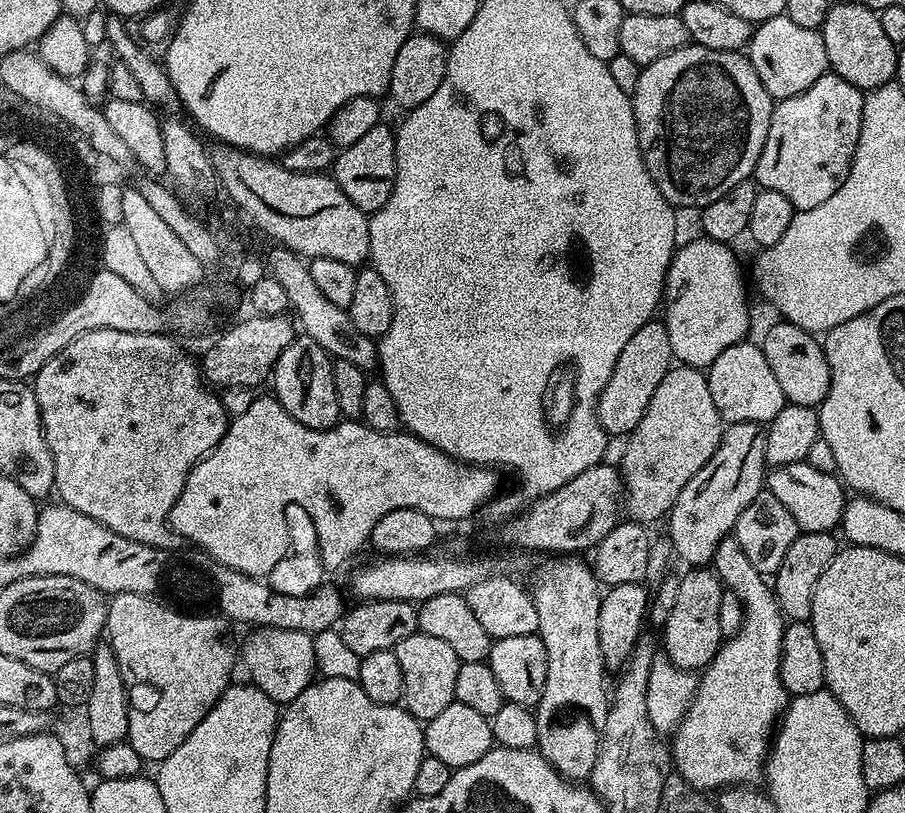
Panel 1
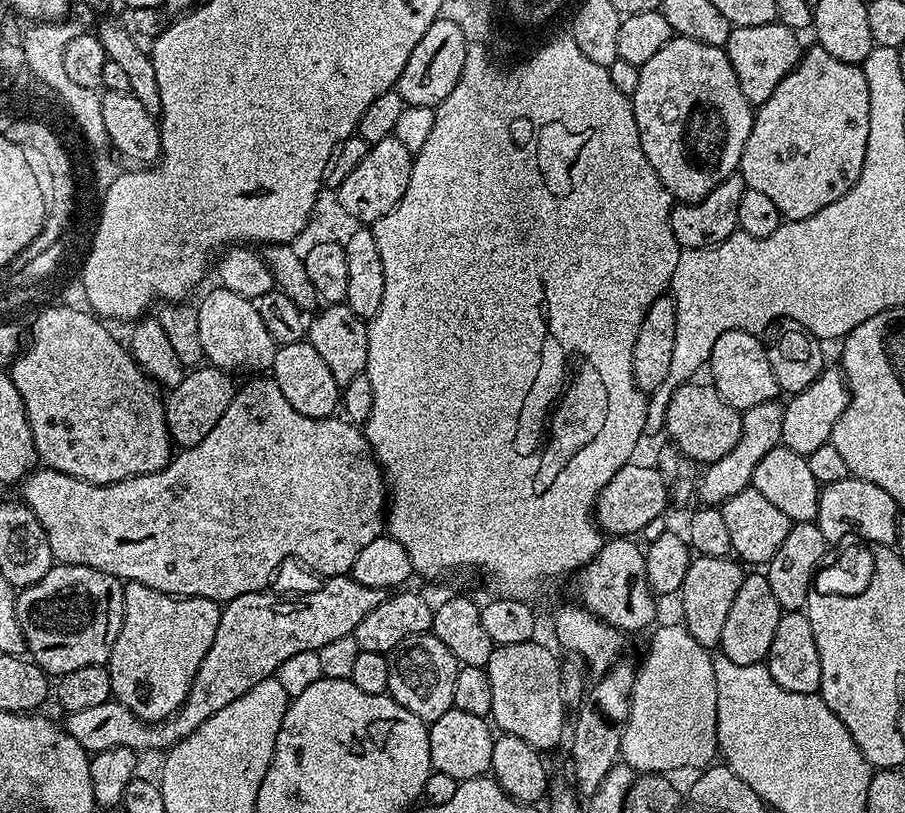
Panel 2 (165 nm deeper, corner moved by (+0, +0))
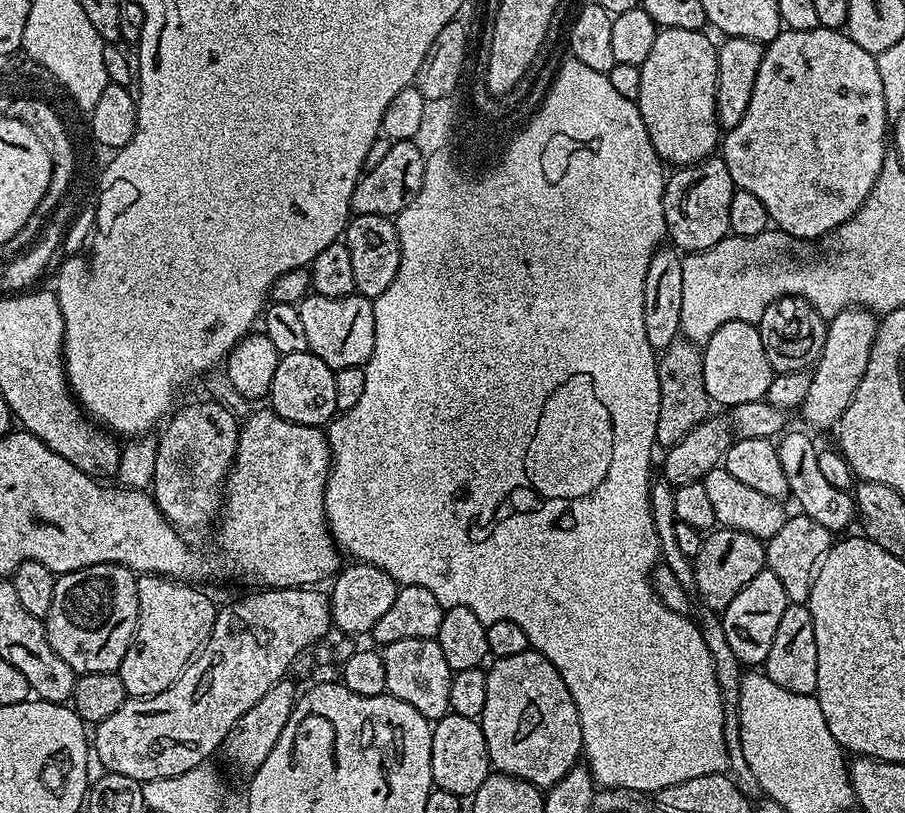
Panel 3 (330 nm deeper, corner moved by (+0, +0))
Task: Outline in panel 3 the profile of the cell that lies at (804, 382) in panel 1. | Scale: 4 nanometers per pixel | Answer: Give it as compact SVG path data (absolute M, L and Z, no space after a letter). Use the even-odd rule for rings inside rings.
M780 296L774 302L770 302L770 306L766 306L766 310L762 314L758 327L760 329L760 337L762 338L762 347L766 349L766 358L770 358L770 366L773 373L803 372L811 369L815 365L816 359L822 354L822 346L826 342L826 330L828 329L825 317L820 316L818 310L814 310L814 306L810 306L810 302L806 302L806 298L802 298L801 296Z

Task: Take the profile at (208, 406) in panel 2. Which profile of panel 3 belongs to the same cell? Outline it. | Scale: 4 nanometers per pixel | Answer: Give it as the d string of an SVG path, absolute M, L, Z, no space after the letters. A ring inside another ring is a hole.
M212 398L179 408L163 425L164 433L159 433L150 495L161 514L177 530L204 528L217 519L224 482L236 456L240 424L230 410Z

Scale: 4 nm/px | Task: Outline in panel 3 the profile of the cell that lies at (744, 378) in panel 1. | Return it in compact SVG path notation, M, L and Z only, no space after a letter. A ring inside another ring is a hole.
M726 322L726 326L718 326L718 330L714 330L714 334L710 334L708 341L702 345L702 353L706 394L713 405L725 404L731 409L739 404L763 400L767 397L774 373L770 366L770 358L766 358L766 349L762 347L760 329L757 325L746 322Z

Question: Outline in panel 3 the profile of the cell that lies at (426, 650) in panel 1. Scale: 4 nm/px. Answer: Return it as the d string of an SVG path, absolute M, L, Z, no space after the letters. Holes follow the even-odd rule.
M402 638L402 642L383 645L380 657L382 666L386 666L387 695L410 702L410 706L414 706L414 710L418 710L418 714L430 722L449 715L450 682L454 673L442 655L442 646L438 646L436 640Z

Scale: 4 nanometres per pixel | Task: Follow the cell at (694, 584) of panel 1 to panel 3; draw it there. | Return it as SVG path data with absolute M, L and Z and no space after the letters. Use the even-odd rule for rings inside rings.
M717 527L707 533L702 550L698 550L694 558L699 603L712 607L719 614L723 613L724 608L734 602L738 590L742 590L754 574L765 571L764 545L765 541L754 538L754 534L742 534L742 530Z

